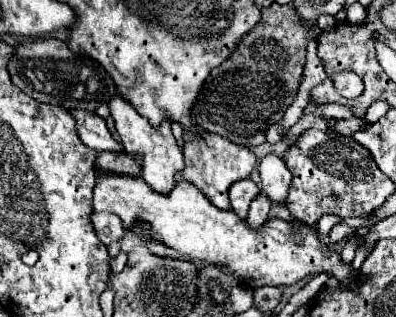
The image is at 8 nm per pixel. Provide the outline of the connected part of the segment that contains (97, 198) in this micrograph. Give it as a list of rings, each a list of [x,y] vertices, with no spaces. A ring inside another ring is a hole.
[[[95,166],[95,188],[93,188],[93,210],[117,214],[125,230],[133,230],[133,222],[145,222],[153,240],[181,252],[187,258],[213,264],[223,272],[237,278],[241,284],[251,288],[257,286],[291,286],[311,274],[329,274],[339,280],[341,288],[357,288],[365,278],[351,266],[345,264],[335,248],[327,246],[315,226],[305,226],[297,220],[269,218],[261,228],[253,230],[247,220],[237,218],[231,210],[217,210],[201,190],[179,182],[169,194],[159,194],[141,176],[103,172]]]

